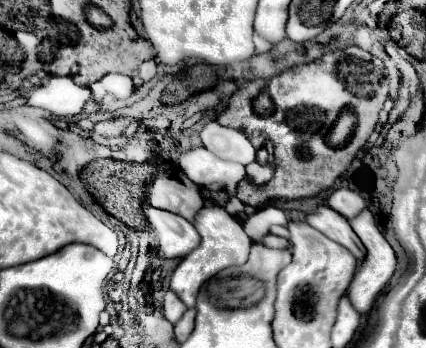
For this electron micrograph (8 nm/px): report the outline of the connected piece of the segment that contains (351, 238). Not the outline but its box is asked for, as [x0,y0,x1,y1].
[306,204,364,262]

